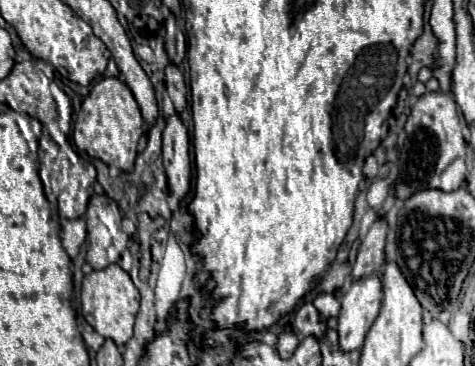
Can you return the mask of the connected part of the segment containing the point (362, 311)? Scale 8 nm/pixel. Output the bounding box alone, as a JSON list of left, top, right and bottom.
[338,278,382,350]

